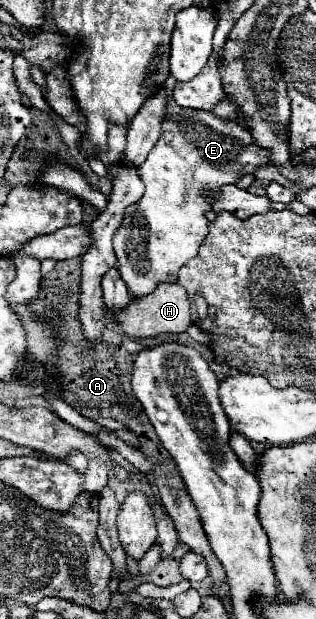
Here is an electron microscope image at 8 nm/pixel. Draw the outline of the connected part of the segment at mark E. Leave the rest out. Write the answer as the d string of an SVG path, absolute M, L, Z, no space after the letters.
M169 74L165 80L167 90L167 114L163 120L163 134L149 152L147 160L139 166L139 176L145 184L145 194L139 202L129 206L125 210L125 220L121 224L121 230L113 238L117 262L119 262L119 274L123 282L127 284L127 290L133 298L143 298L151 294L159 284L163 282L177 282L179 268L197 256L199 246L203 244L207 236L207 218L205 212L211 210L211 202L203 196L205 190L219 190L225 184L235 184L245 172L251 174L257 166L267 166L271 154L265 148L259 148L249 130L239 126L237 122L225 122L215 118L211 112L203 110L183 110L173 102L173 88L175 78Z

